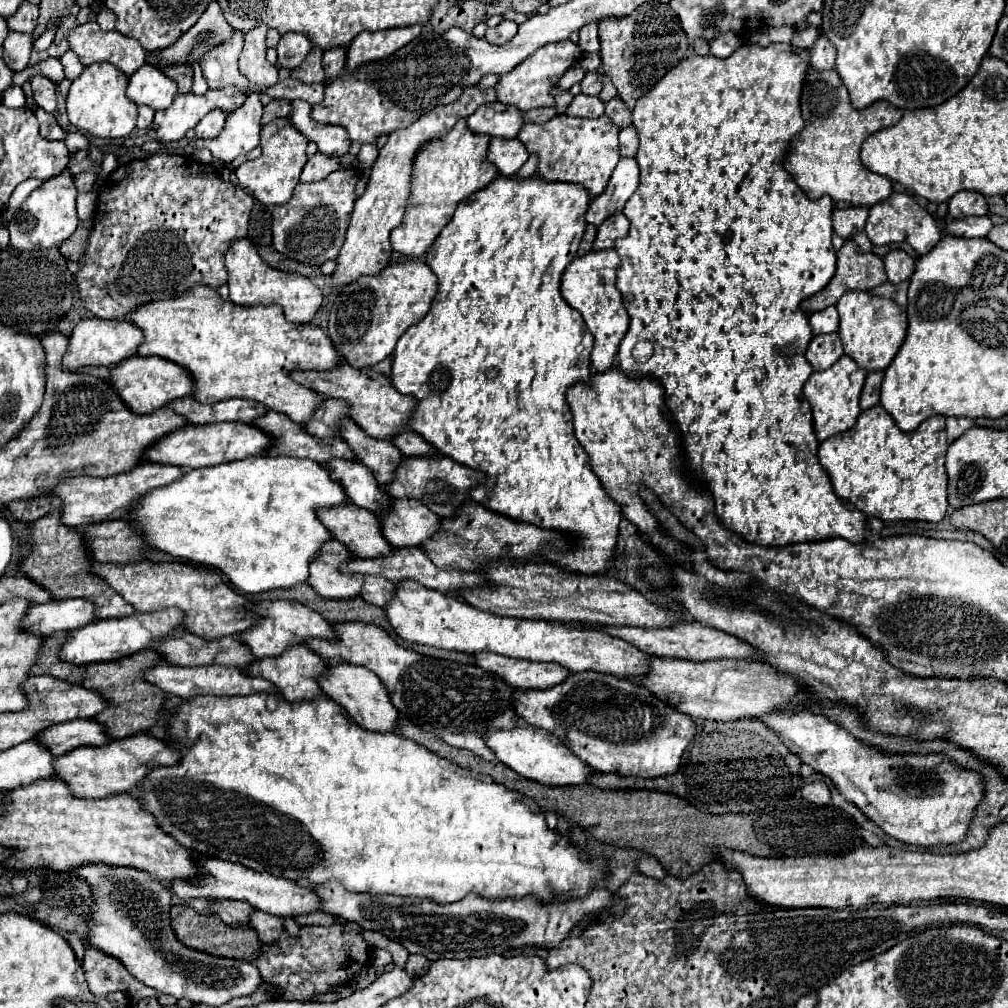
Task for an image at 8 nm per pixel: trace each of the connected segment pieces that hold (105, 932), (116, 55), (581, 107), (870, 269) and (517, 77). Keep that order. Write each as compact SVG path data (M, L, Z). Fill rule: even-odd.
M84 863L70 867L64 873L72 879L86 881L90 895L94 897L86 921L88 947L118 959L128 973L146 987L176 999L184 997L192 1003L220 1007L234 997L252 995L262 983L258 969L248 961L214 957L180 943L170 925L170 891L150 873L108 863Z
M84 23L70 31L68 45L78 55L82 65L110 61L128 77L140 69L148 57L136 39L130 39L118 31L102 31L96 23Z
M576 95L570 107L566 109L568 115L574 117L602 117L604 115L604 101L600 97L590 97L590 95Z
M846 239L842 249L838 251L838 269L836 275L832 277L832 281L814 297L806 299L800 303L800 309L806 311L806 315L812 315L816 311L822 311L824 307L836 305L836 301L846 293L846 291L872 291L874 287L882 285L886 281L886 271L884 271L884 263L878 255L874 253L864 253L852 239Z
M562 39L562 41L540 47L536 53L524 59L510 73L500 75L500 81L496 83L498 101L506 105L514 105L522 113L528 113L530 109L536 109L536 107L552 107L554 105L552 91L556 83L560 81L560 75L564 75L570 67L574 67L580 57L582 57L582 49L576 43L572 43L570 39Z

